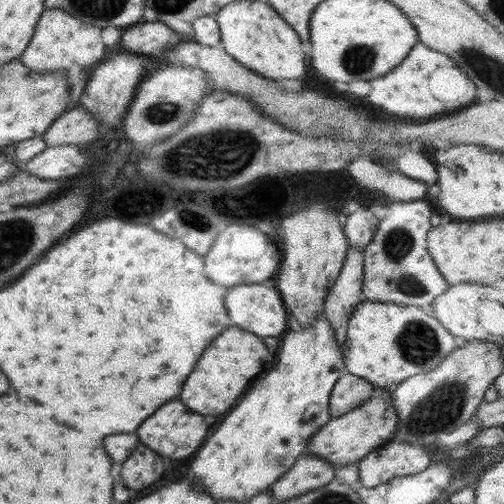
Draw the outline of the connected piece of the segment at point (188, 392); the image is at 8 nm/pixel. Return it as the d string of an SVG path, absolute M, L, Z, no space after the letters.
M230 326L210 344L210 348L206 348L194 372L186 378L178 400L186 404L186 408L190 408L192 412L204 416L220 416L236 404L236 400L246 392L246 388L252 385L250 382L253 383L263 374L262 370L269 355L262 338L244 332L242 328Z

